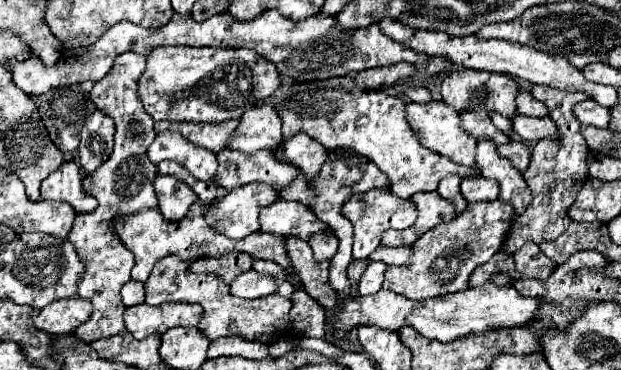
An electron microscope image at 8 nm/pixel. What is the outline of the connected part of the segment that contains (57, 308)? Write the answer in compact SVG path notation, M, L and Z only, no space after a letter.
M80 296L54 300L34 318L34 326L48 334L70 334L92 314L92 304Z

